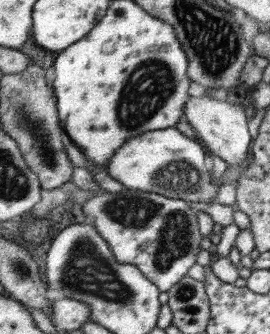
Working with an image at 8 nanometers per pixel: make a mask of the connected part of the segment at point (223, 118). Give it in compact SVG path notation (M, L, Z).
M188 96L184 103L184 116L185 121L195 129L196 136L206 151L221 158L227 167L234 167L236 173L242 169L250 149L251 137L247 132L247 120L241 103L229 104L221 96Z

